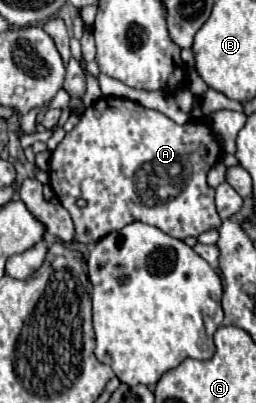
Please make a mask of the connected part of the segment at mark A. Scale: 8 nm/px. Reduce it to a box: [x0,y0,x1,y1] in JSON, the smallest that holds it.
[48,97,220,243]

